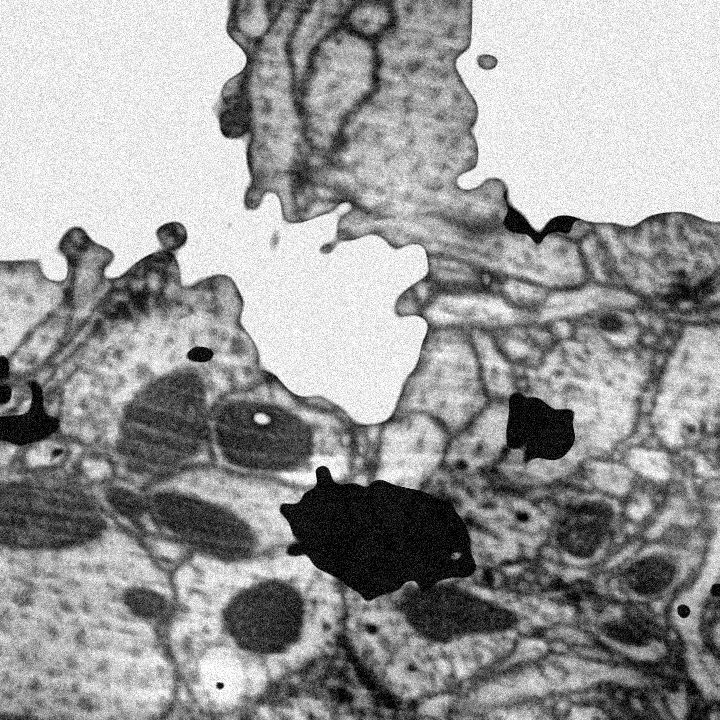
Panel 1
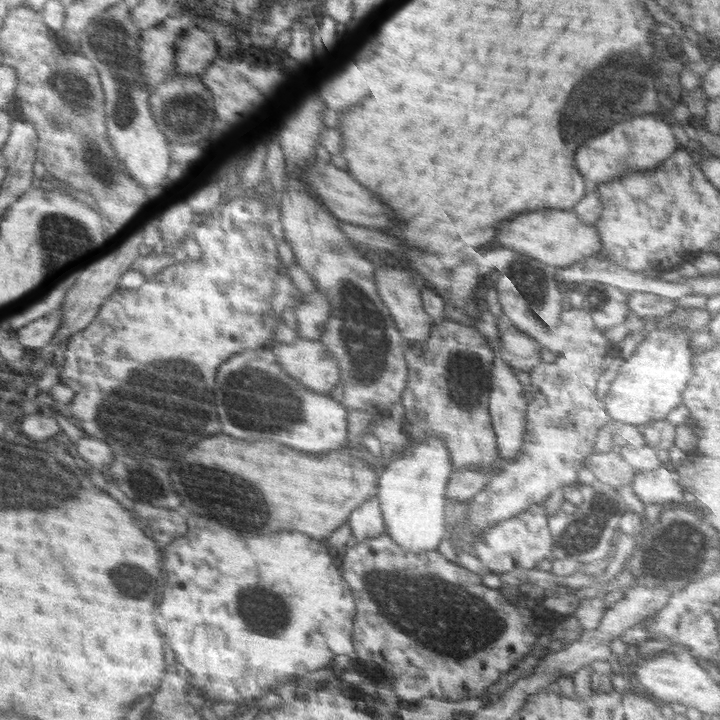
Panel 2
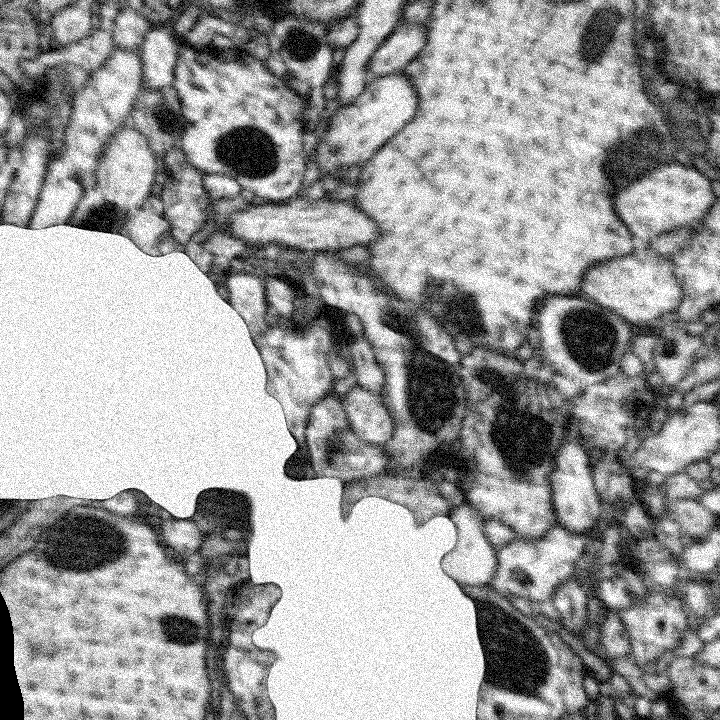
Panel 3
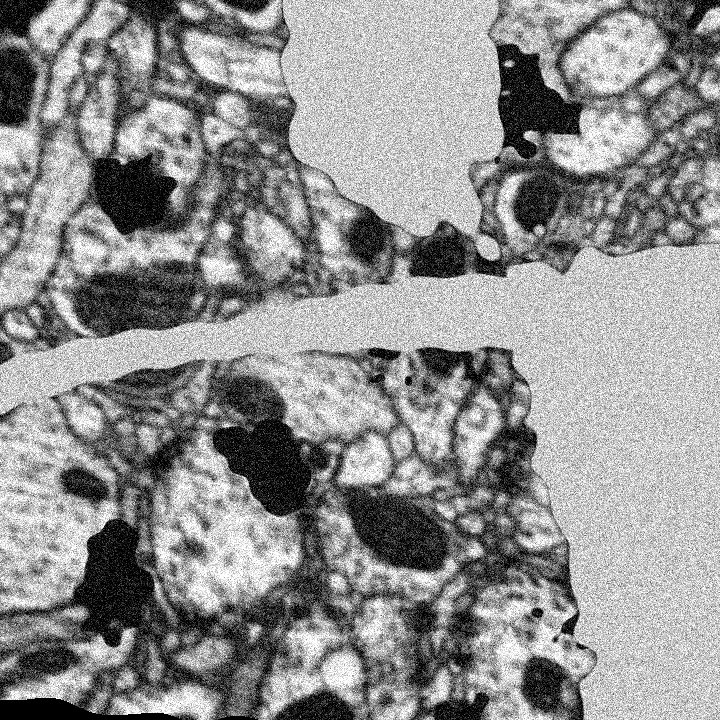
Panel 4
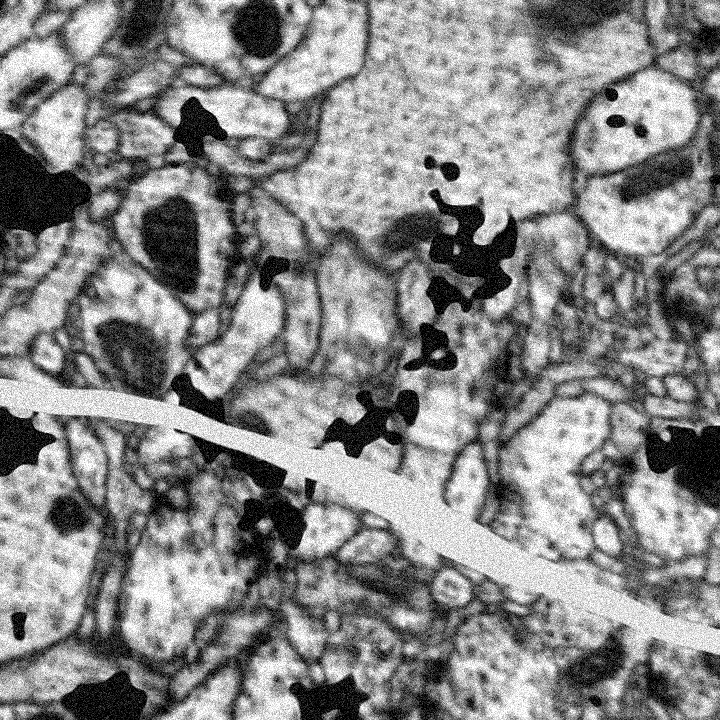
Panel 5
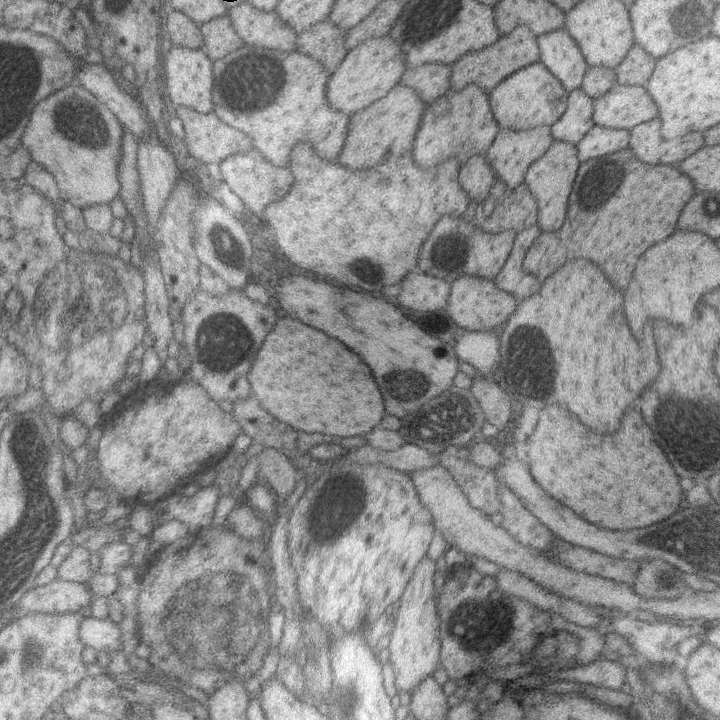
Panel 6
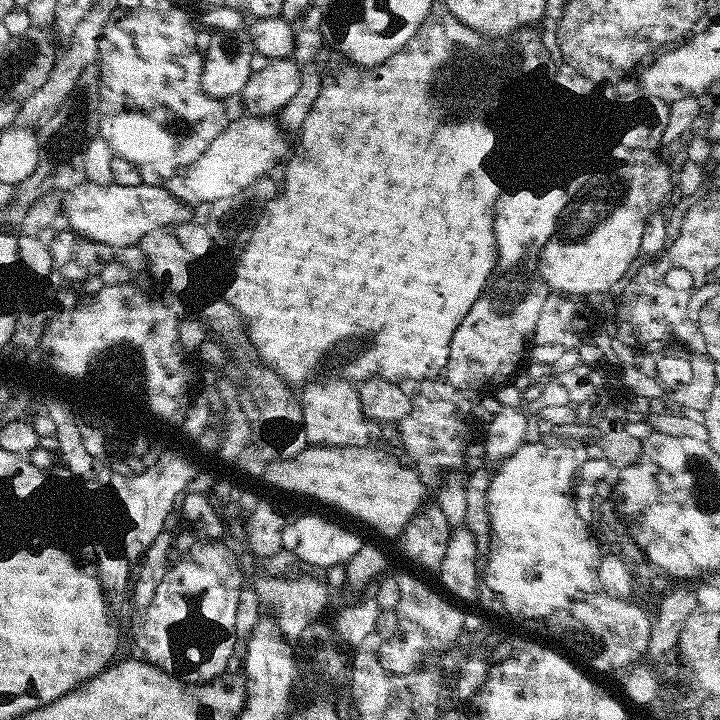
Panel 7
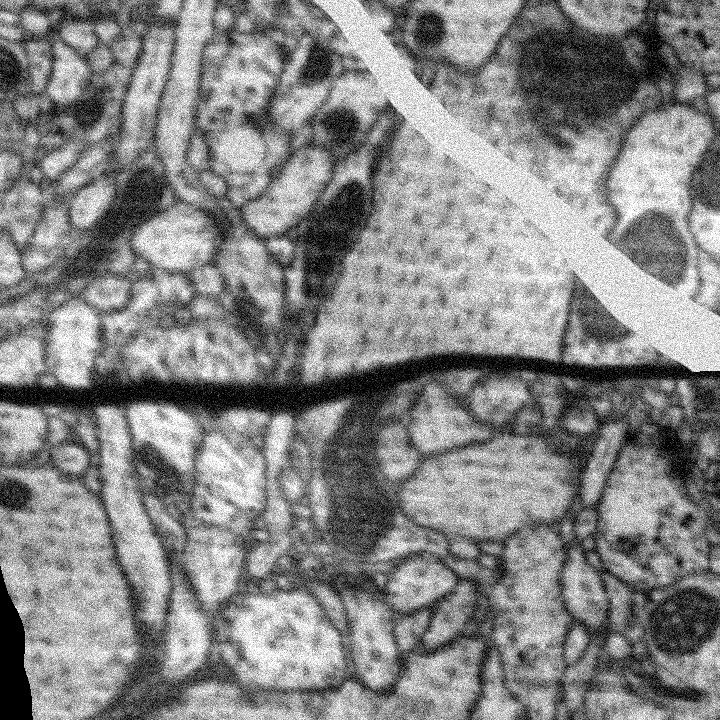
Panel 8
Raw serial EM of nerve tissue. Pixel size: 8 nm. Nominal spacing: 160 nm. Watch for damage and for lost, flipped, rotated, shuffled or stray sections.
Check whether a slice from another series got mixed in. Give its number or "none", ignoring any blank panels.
6

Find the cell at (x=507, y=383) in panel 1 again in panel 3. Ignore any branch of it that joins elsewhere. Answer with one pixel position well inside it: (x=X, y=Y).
(x=576, y=505)

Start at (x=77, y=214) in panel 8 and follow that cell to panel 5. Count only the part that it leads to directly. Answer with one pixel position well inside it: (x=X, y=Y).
(x=94, y=22)

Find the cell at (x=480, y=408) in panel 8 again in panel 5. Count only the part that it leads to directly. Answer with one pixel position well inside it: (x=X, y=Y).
(x=419, y=303)

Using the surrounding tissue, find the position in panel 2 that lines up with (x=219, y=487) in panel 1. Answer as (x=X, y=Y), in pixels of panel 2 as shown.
(x=222, y=451)

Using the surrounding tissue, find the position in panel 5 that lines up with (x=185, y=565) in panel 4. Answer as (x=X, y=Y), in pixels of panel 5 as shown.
(x=160, y=602)

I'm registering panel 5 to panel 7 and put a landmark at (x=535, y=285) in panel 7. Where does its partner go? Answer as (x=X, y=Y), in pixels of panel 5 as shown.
(x=583, y=225)

